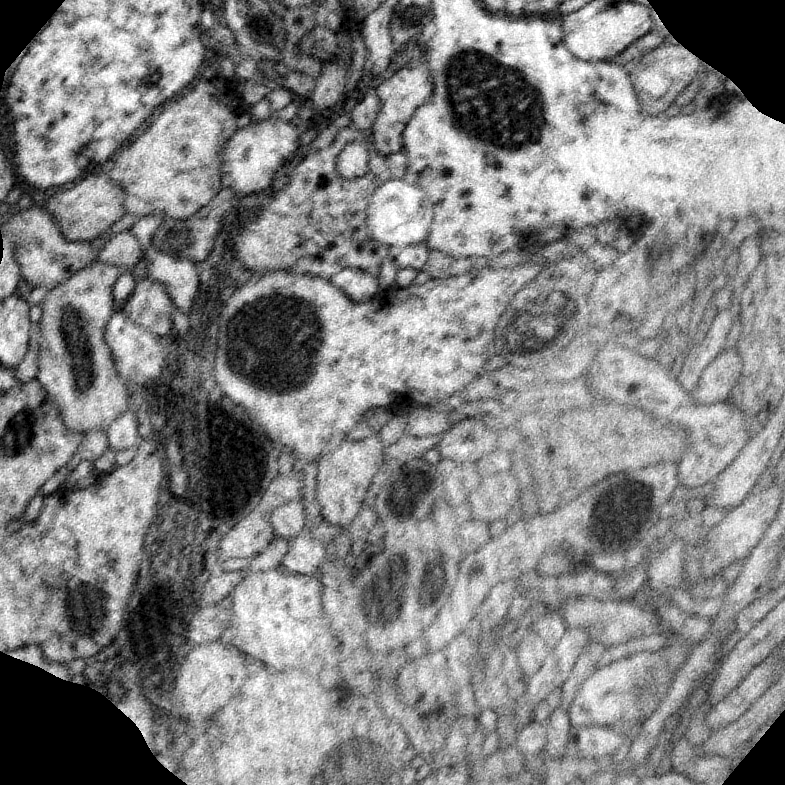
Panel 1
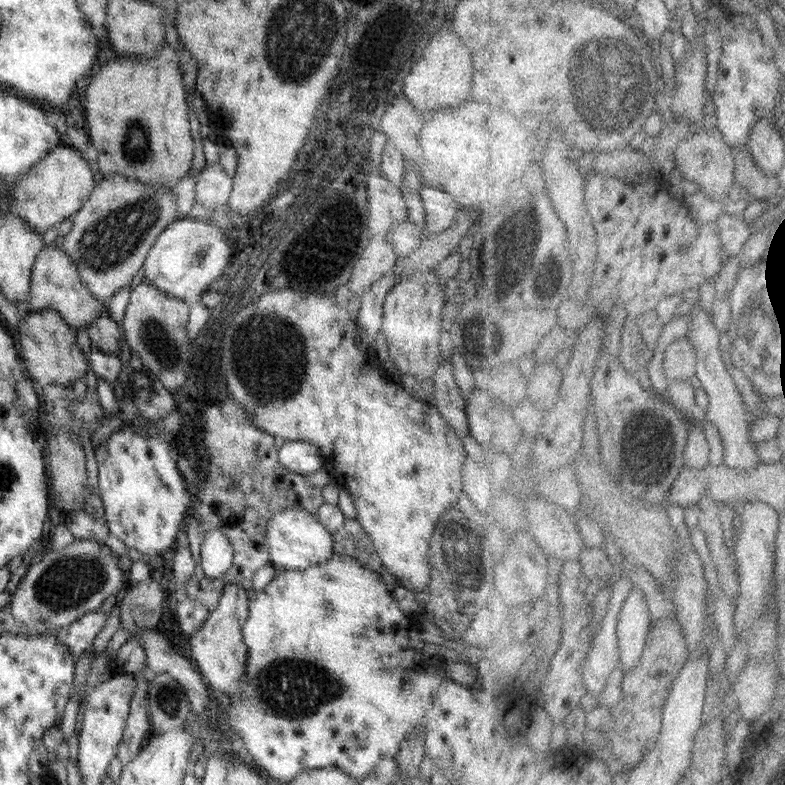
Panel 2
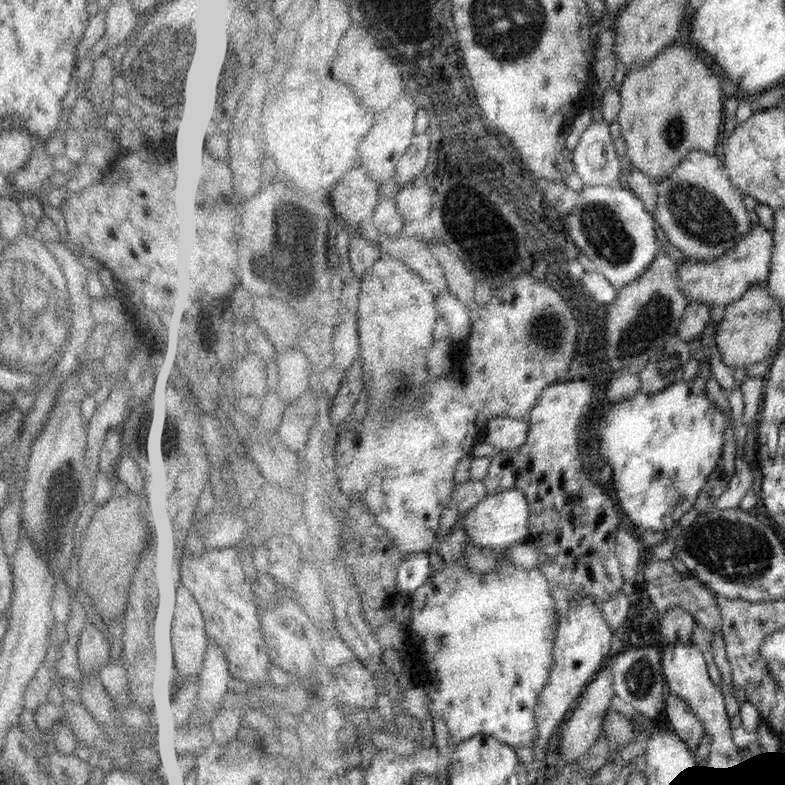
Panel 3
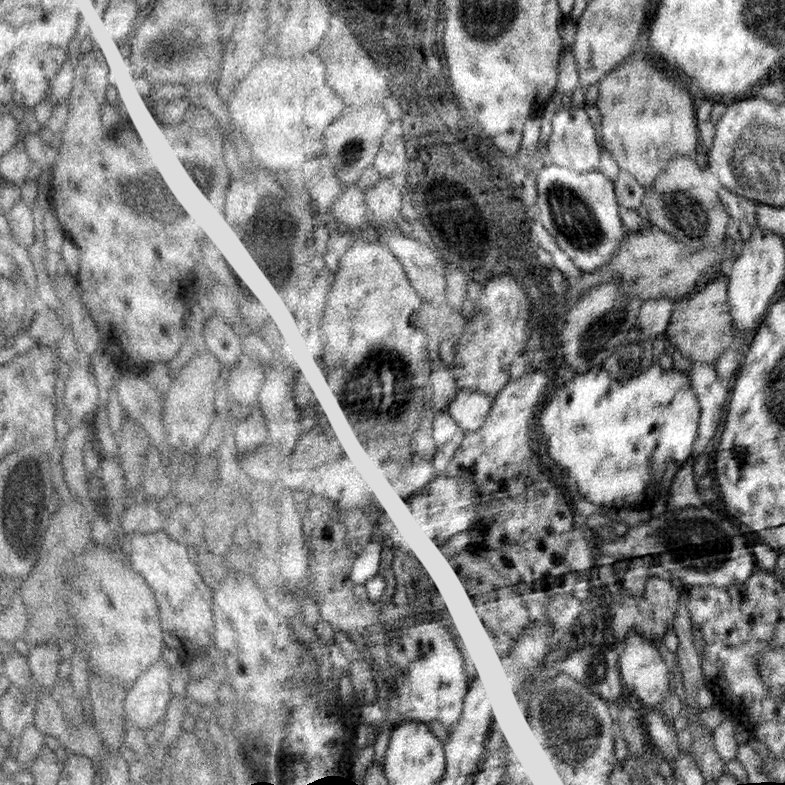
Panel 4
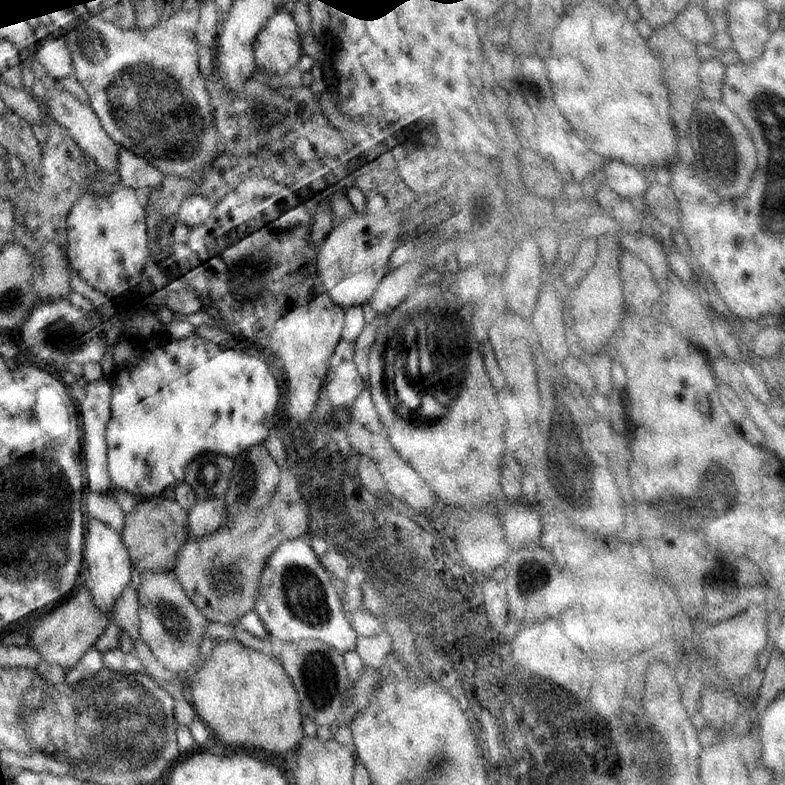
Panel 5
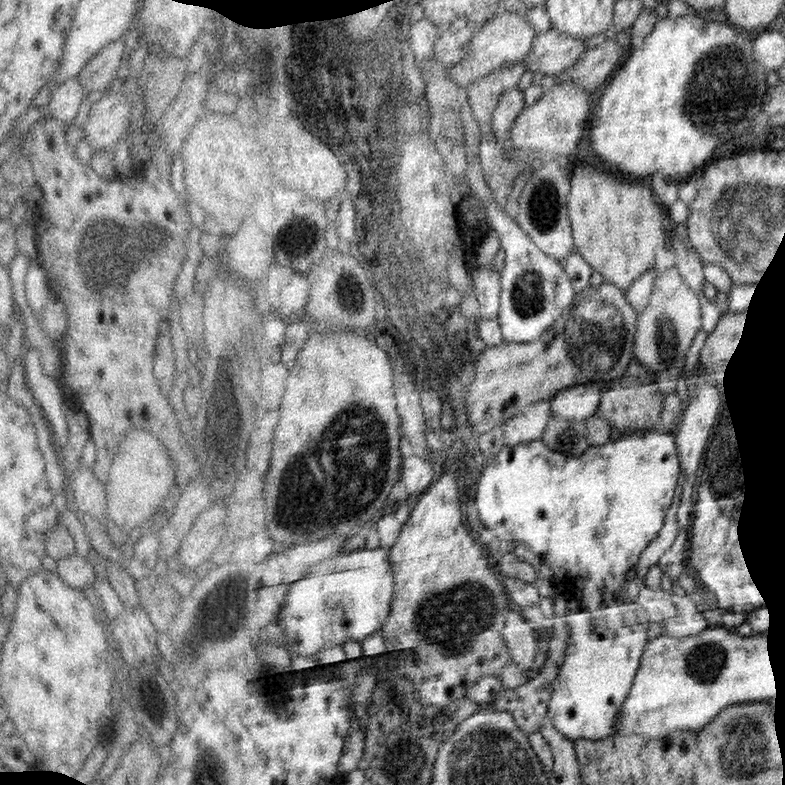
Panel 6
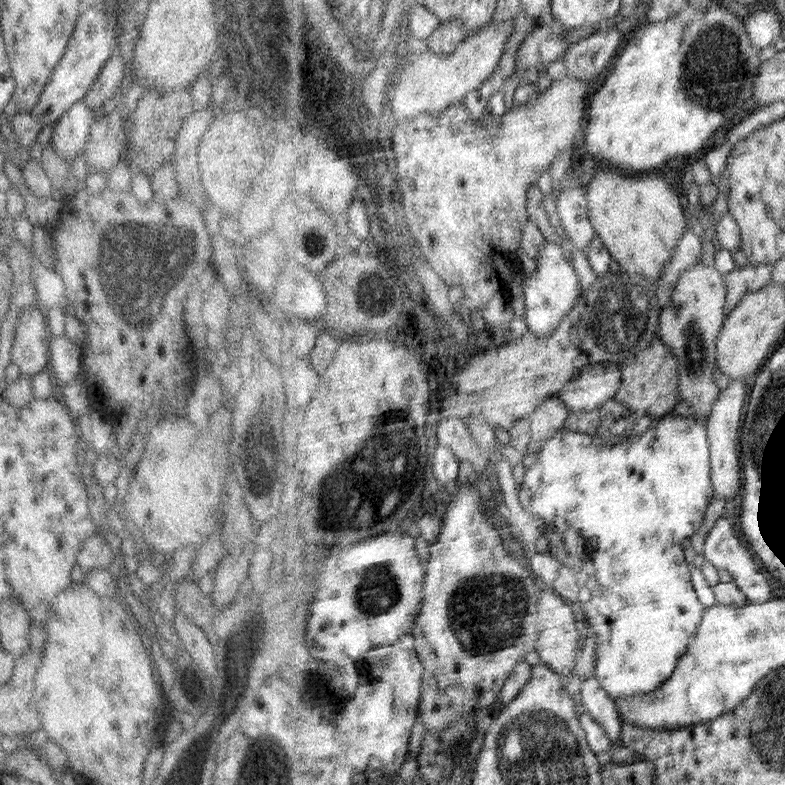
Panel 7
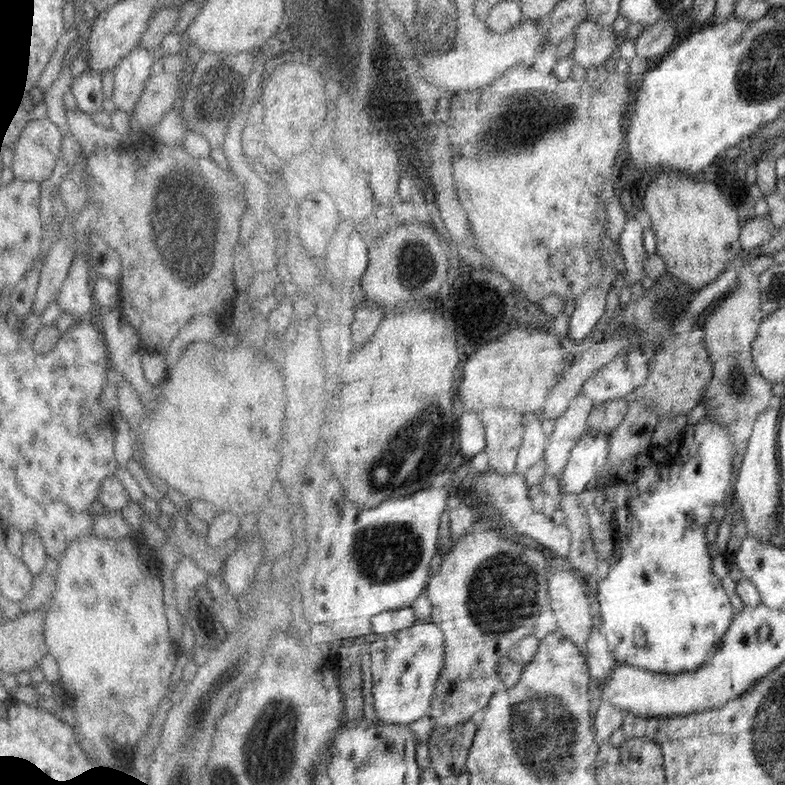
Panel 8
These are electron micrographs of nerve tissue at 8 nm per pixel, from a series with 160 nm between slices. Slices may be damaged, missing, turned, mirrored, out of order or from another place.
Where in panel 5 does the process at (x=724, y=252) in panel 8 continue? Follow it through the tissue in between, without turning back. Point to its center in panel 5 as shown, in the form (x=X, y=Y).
(x=245, y=696)

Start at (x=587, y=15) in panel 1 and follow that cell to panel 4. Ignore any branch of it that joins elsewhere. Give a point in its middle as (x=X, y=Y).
(x=416, y=762)

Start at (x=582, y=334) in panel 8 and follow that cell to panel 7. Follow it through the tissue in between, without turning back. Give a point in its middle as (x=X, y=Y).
(x=553, y=290)

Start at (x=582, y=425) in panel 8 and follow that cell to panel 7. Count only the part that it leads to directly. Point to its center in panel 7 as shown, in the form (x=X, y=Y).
(x=550, y=417)

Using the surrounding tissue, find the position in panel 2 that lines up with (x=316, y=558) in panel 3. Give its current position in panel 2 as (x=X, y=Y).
(x=494, y=582)

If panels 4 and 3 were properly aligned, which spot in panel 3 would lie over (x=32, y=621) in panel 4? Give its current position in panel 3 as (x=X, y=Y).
(x=67, y=644)

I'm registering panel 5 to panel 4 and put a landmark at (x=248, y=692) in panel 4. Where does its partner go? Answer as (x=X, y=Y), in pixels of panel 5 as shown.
(x=449, y=66)

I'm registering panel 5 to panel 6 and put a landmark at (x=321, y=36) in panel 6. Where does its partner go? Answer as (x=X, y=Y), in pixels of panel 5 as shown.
(x=585, y=759)

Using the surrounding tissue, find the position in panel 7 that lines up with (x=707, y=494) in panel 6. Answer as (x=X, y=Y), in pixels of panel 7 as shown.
(x=745, y=464)

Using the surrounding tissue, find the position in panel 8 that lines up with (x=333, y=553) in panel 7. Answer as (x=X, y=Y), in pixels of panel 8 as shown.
(x=361, y=510)

